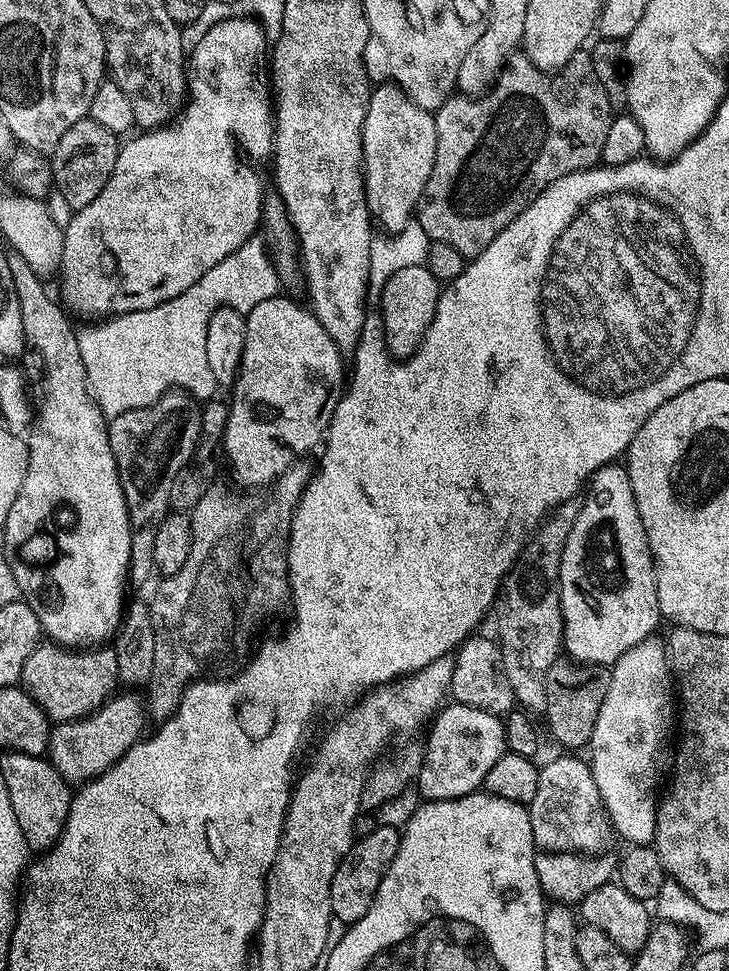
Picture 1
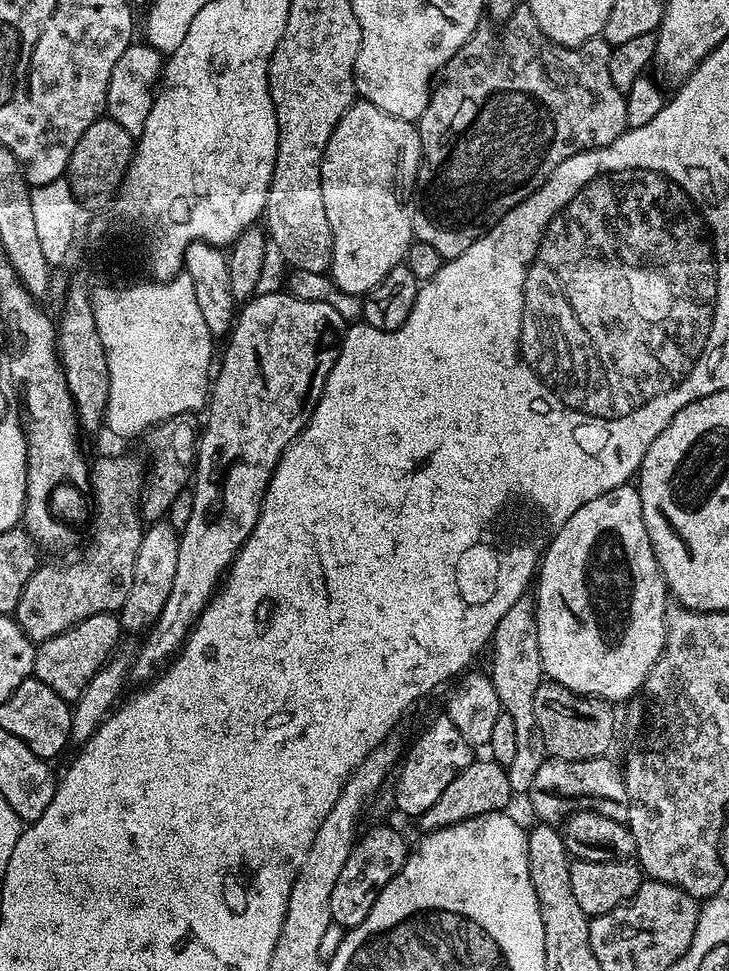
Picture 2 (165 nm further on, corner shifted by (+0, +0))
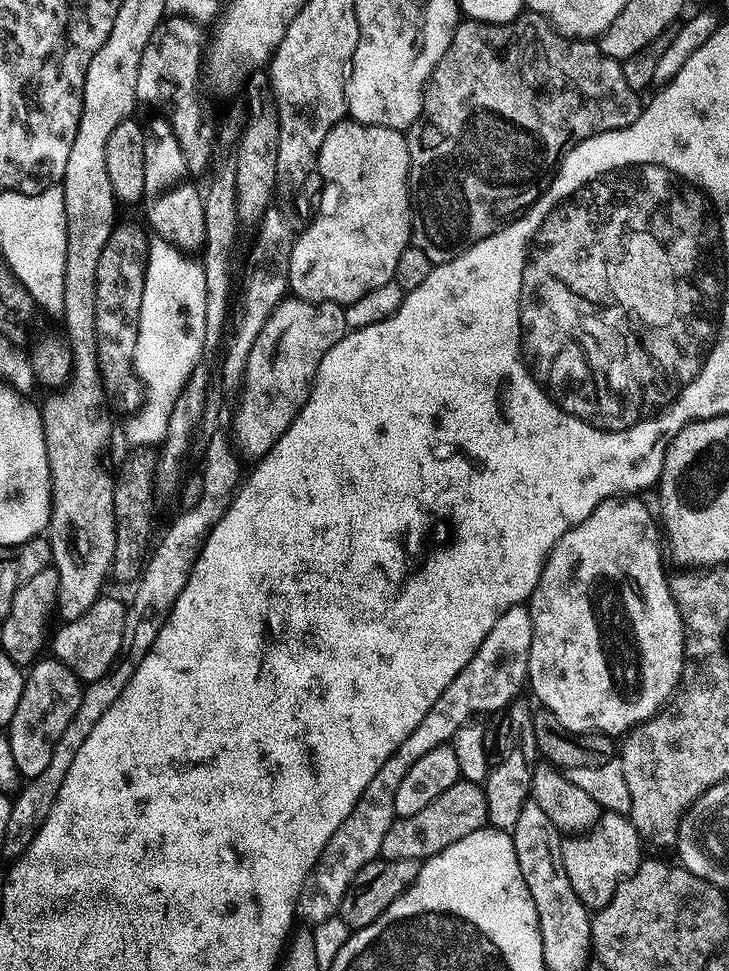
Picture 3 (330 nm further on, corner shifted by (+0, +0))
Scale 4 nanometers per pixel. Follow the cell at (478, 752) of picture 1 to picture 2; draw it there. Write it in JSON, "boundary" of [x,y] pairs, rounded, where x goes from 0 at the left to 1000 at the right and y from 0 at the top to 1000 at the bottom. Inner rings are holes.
{"boundary":[[[604,735],[572,760],[571,767],[561,774],[558,771],[547,788],[546,798],[542,800],[543,812],[540,811],[542,835],[549,835],[554,840],[575,842],[580,836],[590,834],[590,830],[595,830],[595,826],[601,826],[606,814],[612,814],[612,809],[617,809],[617,805],[623,805],[626,798],[639,789],[645,789],[649,782],[647,767],[639,764],[639,760],[634,760],[634,756],[628,756],[623,744],[617,744],[613,735]]]}

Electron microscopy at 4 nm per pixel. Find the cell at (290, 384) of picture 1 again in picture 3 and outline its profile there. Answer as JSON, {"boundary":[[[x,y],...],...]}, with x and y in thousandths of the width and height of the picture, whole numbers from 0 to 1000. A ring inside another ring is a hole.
{"boundary":[[[405,307],[385,309],[370,327],[365,327],[365,336],[359,336],[359,344],[354,344],[332,384],[335,401],[329,404],[329,417],[318,433],[317,445],[331,471],[362,470],[376,455],[392,447],[412,420],[422,413],[436,373],[442,373],[447,360],[453,360],[453,356],[479,340],[472,317],[465,313],[446,309],[440,313]]]}

